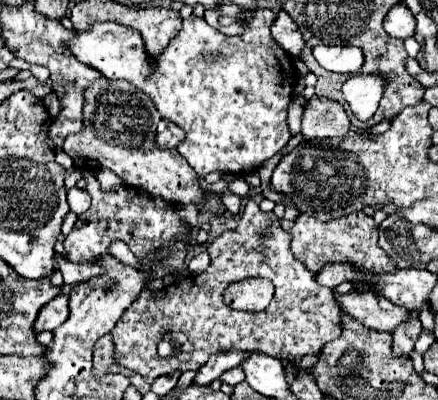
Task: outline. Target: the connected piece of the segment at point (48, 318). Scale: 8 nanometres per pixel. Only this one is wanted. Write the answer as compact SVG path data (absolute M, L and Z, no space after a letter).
M60 294L56 296L52 302L46 304L46 308L42 308L38 320L36 320L36 332L44 332L44 330L54 330L60 324L64 324L64 320L68 320L70 312L68 312L68 296Z

